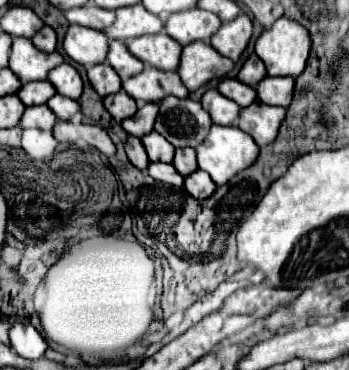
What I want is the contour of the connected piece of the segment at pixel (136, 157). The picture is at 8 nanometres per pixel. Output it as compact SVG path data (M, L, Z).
M128 135L126 143L124 143L124 149L126 149L126 155L128 155L128 159L130 159L130 163L134 167L138 167L138 169L146 169L148 167L148 163L150 163L148 155L146 155L146 151L144 151L144 147L142 147L138 137L130 137Z

